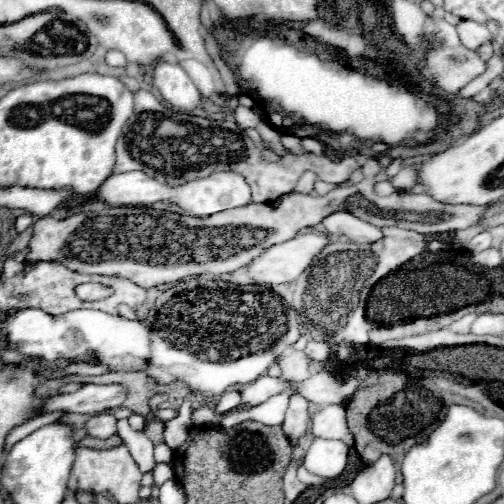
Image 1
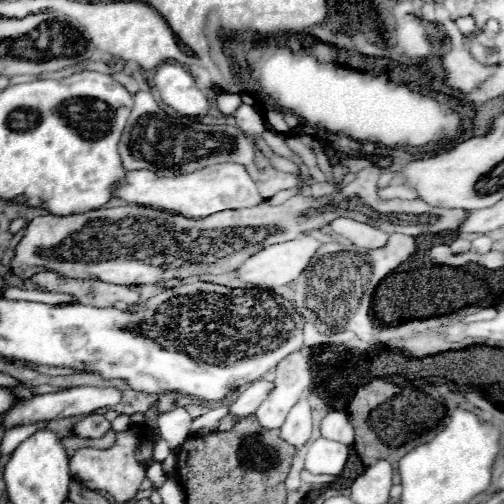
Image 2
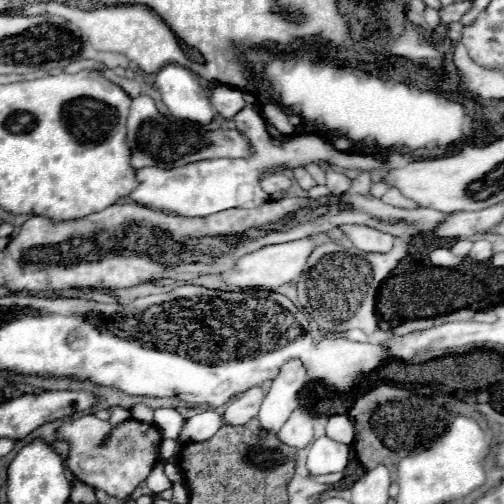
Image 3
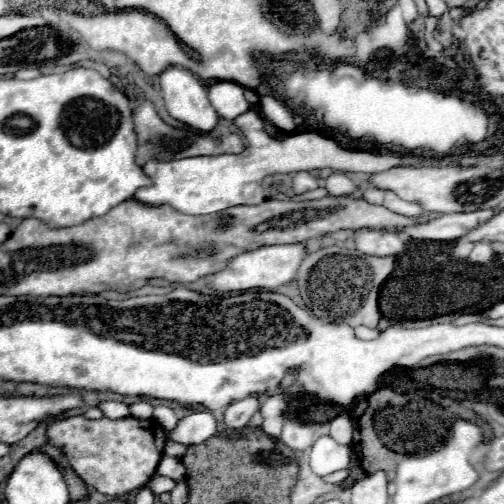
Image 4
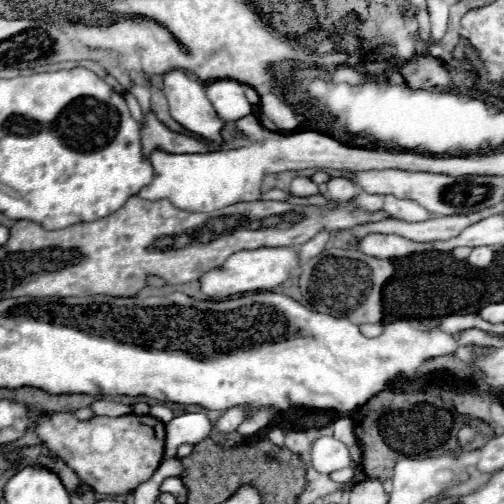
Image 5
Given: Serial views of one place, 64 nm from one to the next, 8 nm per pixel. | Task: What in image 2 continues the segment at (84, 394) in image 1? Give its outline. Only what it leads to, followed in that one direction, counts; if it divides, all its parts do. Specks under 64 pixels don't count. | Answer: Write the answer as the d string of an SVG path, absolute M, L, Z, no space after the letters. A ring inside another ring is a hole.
M80 386L80 388L70 388L64 392L52 392L52 394L40 394L40 396L32 396L30 400L22 400L20 404L16 404L16 408L12 408L2 422L12 428L18 424L28 424L28 422L38 422L38 420L56 420L56 418L64 418L64 416L80 416L80 414L94 414L98 410L104 408L112 408L120 402L122 392L118 388L96 388L96 386Z

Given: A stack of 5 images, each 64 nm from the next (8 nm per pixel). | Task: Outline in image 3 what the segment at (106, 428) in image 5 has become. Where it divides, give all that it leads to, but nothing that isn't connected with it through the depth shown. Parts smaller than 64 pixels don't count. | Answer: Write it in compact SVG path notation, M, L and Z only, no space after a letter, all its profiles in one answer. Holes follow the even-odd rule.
M86 414L82 418L64 422L58 430L58 438L70 442L70 454L66 464L72 470L74 478L92 486L94 490L104 490L118 500L130 498L138 484L146 480L158 458L160 446L160 432L154 424L144 424L130 418L118 428L112 428L110 422L104 422L94 414ZM108 434L110 440L106 444L104 436Z

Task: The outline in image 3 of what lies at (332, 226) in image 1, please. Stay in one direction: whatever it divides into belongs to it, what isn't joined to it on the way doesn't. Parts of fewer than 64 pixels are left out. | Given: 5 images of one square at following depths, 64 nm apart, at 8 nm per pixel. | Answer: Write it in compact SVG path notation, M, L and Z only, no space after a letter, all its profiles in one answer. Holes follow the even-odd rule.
M342 224L338 226L348 238L350 242L362 250L362 252L388 252L392 248L394 236L380 232L376 228L370 226L360 226L360 224Z

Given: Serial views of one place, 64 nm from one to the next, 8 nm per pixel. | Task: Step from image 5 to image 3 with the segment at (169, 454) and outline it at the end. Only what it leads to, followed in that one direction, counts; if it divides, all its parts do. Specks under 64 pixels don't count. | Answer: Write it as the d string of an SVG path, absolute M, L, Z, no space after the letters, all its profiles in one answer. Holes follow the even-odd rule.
M204 410L186 420L182 430L182 442L204 442L212 438L222 426L222 416L216 410Z

